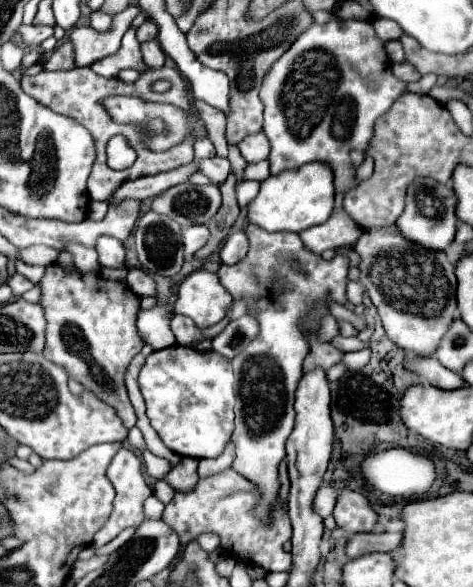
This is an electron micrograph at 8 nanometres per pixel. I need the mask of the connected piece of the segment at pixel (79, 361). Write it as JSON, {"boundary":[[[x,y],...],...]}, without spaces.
{"boundary":[[[57,262],[45,268],[45,276],[39,286],[43,288],[41,306],[47,316],[45,358],[63,366],[69,376],[83,384],[85,390],[113,406],[125,428],[133,428],[137,416],[127,396],[125,370],[133,356],[145,346],[135,326],[141,308],[139,296],[129,290],[127,282],[107,280],[99,272],[81,274],[77,268],[67,272]]]}

